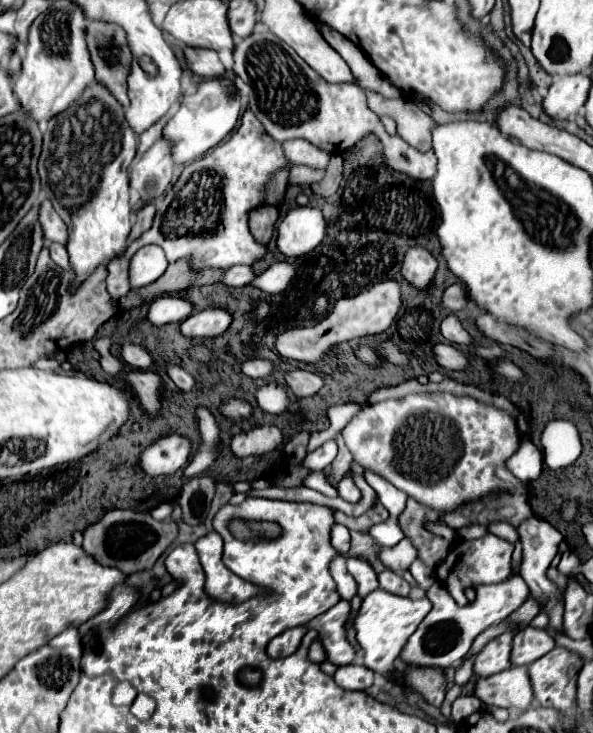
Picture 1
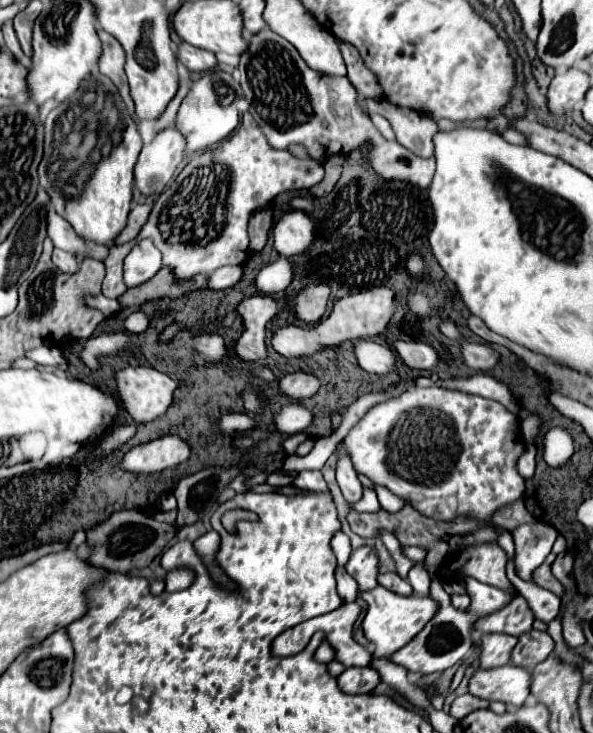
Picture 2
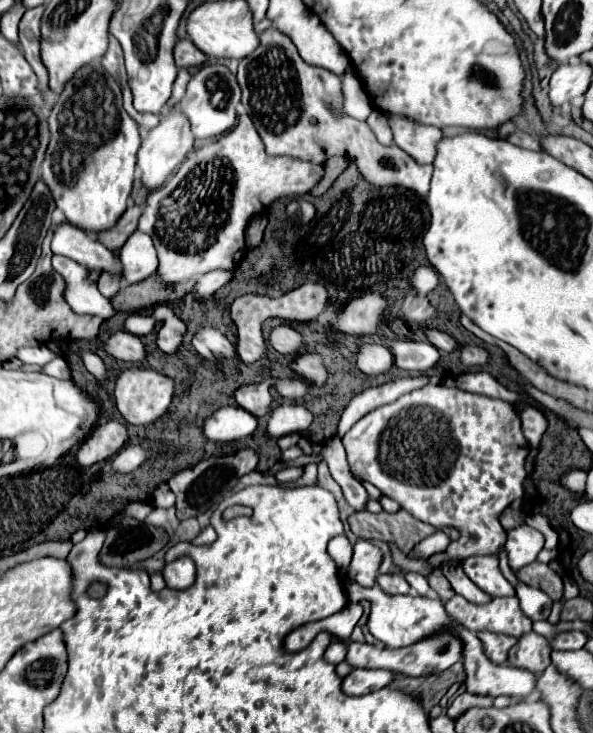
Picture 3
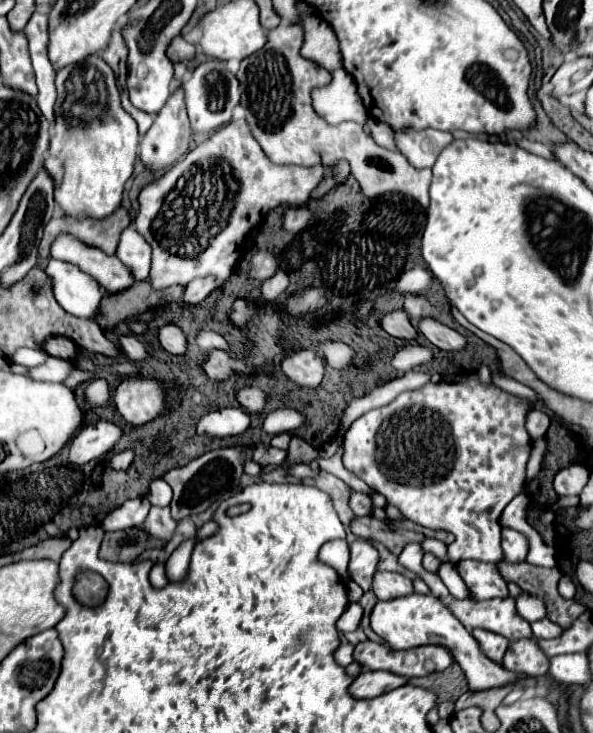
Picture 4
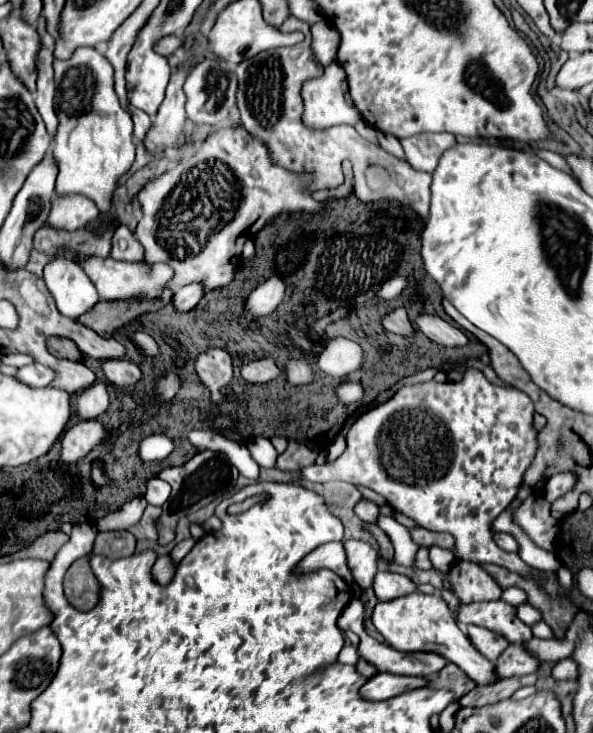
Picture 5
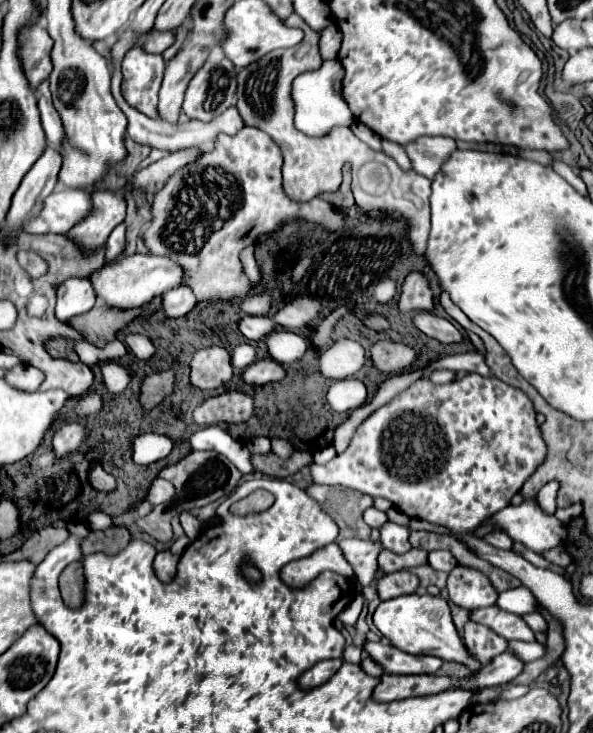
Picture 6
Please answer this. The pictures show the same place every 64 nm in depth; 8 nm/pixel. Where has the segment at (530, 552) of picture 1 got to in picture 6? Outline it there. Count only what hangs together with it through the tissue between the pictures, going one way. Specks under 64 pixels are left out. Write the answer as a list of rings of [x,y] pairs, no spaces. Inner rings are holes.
[[[492,532],[492,534],[484,536],[484,540],[490,542],[492,546],[496,546],[496,548],[502,548],[502,550],[512,548],[512,538],[508,534],[504,534],[504,532]]]

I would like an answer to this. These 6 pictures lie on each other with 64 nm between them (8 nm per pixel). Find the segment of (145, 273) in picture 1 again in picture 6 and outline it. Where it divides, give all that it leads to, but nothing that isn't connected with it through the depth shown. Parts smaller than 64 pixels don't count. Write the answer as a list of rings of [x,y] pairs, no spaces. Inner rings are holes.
[[[118,224],[106,242],[106,260],[112,262],[126,250],[126,224]]]

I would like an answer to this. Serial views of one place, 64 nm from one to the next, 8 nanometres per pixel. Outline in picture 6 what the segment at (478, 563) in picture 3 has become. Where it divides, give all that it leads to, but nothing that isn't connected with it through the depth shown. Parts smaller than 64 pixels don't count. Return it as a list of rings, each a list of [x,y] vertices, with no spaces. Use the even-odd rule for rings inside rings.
[[[460,564],[448,574],[446,590],[450,600],[466,610],[484,608],[498,600],[498,592],[486,574]]]

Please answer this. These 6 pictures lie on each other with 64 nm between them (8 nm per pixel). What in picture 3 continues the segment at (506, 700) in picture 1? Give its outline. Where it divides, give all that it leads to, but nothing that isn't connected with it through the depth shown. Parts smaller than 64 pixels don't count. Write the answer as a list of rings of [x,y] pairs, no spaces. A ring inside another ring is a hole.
[[[458,622],[454,626],[454,630],[458,632],[458,636],[462,638],[464,642],[464,668],[466,668],[466,691],[476,696],[492,696],[492,698],[498,698],[498,696],[510,696],[514,700],[524,700],[532,690],[534,690],[534,684],[536,684],[536,674],[524,670],[524,668],[512,668],[510,664],[502,664],[502,666],[494,666],[492,662],[488,662],[488,658],[484,656],[482,652],[482,642],[480,638],[470,632],[470,630],[464,630]]]

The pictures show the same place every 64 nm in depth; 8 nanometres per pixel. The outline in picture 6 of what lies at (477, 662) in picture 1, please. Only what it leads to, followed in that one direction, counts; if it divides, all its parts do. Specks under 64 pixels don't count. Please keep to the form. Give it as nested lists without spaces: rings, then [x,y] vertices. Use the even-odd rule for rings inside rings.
[[[466,622],[462,640],[464,640],[466,648],[472,652],[472,656],[480,658],[480,662],[484,662],[484,664],[490,664],[490,660],[496,654],[502,654],[508,648],[508,642],[504,638],[496,636],[496,632],[492,632],[486,626],[480,626],[476,622]]]

